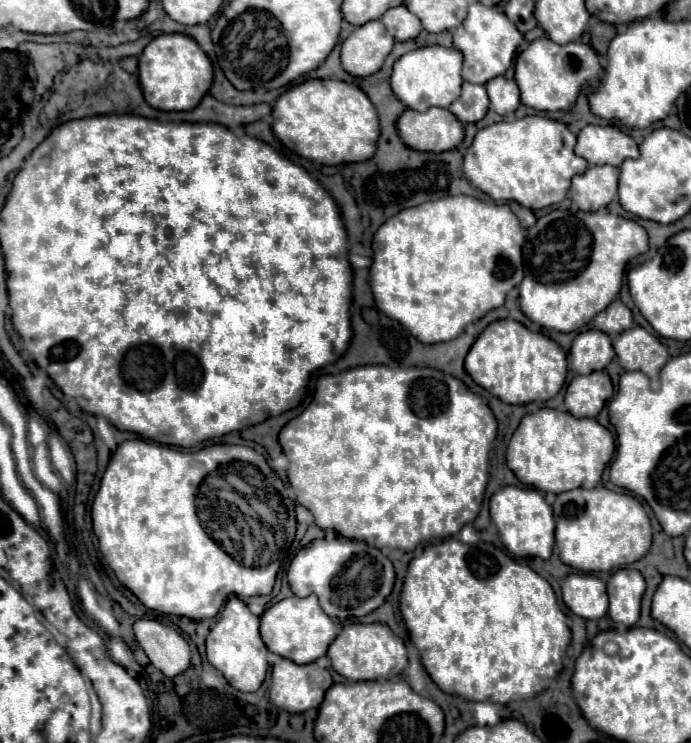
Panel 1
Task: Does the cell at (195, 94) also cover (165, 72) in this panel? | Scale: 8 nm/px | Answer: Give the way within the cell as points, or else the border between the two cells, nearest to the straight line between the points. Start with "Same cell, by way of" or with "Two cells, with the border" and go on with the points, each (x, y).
Same cell, by way of (174, 79), (166, 71)

